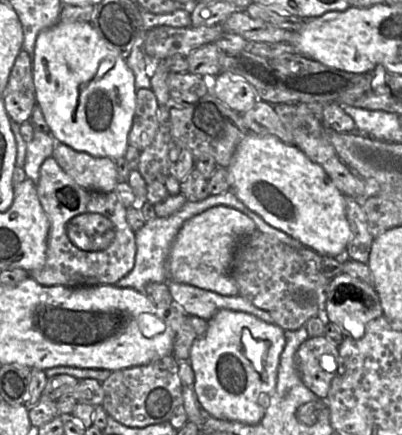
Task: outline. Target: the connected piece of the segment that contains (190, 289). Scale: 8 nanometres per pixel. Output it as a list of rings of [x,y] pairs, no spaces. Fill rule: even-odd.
[[[168,281],[169,292],[175,302],[180,304],[189,315],[209,320],[221,309],[250,313],[261,320],[274,323],[272,316],[249,300],[237,296],[226,296],[186,283]]]

